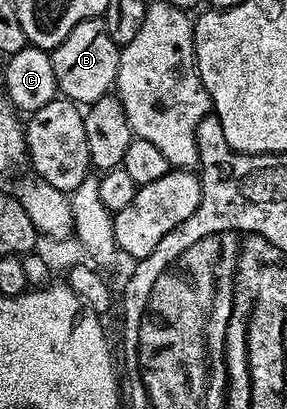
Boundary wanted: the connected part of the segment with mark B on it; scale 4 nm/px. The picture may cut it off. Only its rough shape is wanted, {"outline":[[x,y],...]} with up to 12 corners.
{"outline":[[103,18],[50,52],[56,90],[91,105],[115,88],[120,48]]}

